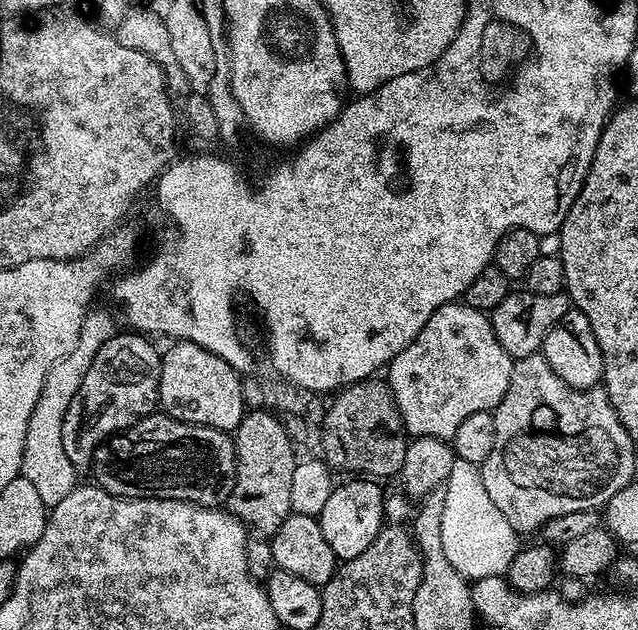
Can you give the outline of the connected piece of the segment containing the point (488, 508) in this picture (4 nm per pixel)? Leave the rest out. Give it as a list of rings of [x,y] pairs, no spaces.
[[[456,459],[446,485],[441,534],[444,554],[449,563],[467,579],[505,575],[512,559],[518,554],[520,534],[512,527],[512,523],[508,523],[508,519],[504,519],[504,511],[492,503],[488,491],[484,491],[481,468]]]

